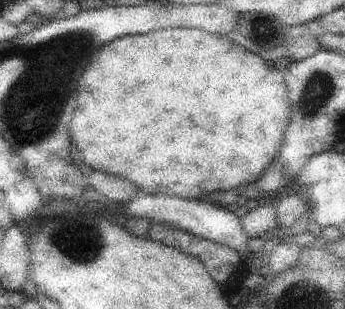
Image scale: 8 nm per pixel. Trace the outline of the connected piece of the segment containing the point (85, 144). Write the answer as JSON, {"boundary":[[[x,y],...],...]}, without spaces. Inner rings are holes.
{"boundary":[[[172,27],[172,29],[158,29],[148,35],[126,35],[114,39],[100,47],[94,57],[90,59],[86,71],[82,71],[76,89],[76,109],[70,121],[70,139],[72,145],[80,151],[82,163],[92,167],[92,171],[102,171],[122,179],[132,181],[144,195],[166,195],[166,197],[182,197],[182,199],[206,199],[212,191],[228,191],[228,189],[244,189],[248,183],[254,183],[264,169],[278,157],[282,149],[284,133],[290,121],[290,101],[286,99],[288,87],[284,81],[284,73],[276,71],[272,63],[264,61],[260,55],[246,51],[230,41],[230,37],[220,37],[208,33],[204,29],[186,29],[186,27]]]}

